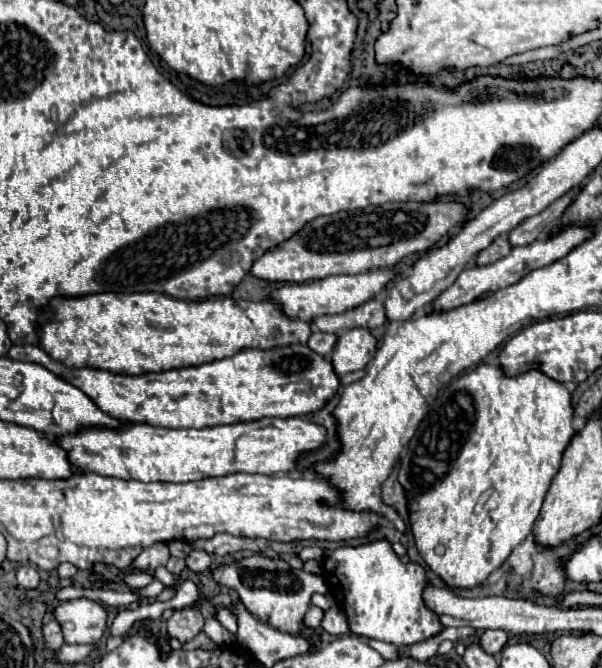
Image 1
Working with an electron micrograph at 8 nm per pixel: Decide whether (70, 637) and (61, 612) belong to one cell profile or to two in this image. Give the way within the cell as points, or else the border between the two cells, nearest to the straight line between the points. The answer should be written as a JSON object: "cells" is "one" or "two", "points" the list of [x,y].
{"cells":"one","points":[[75,635],[80,622]]}

